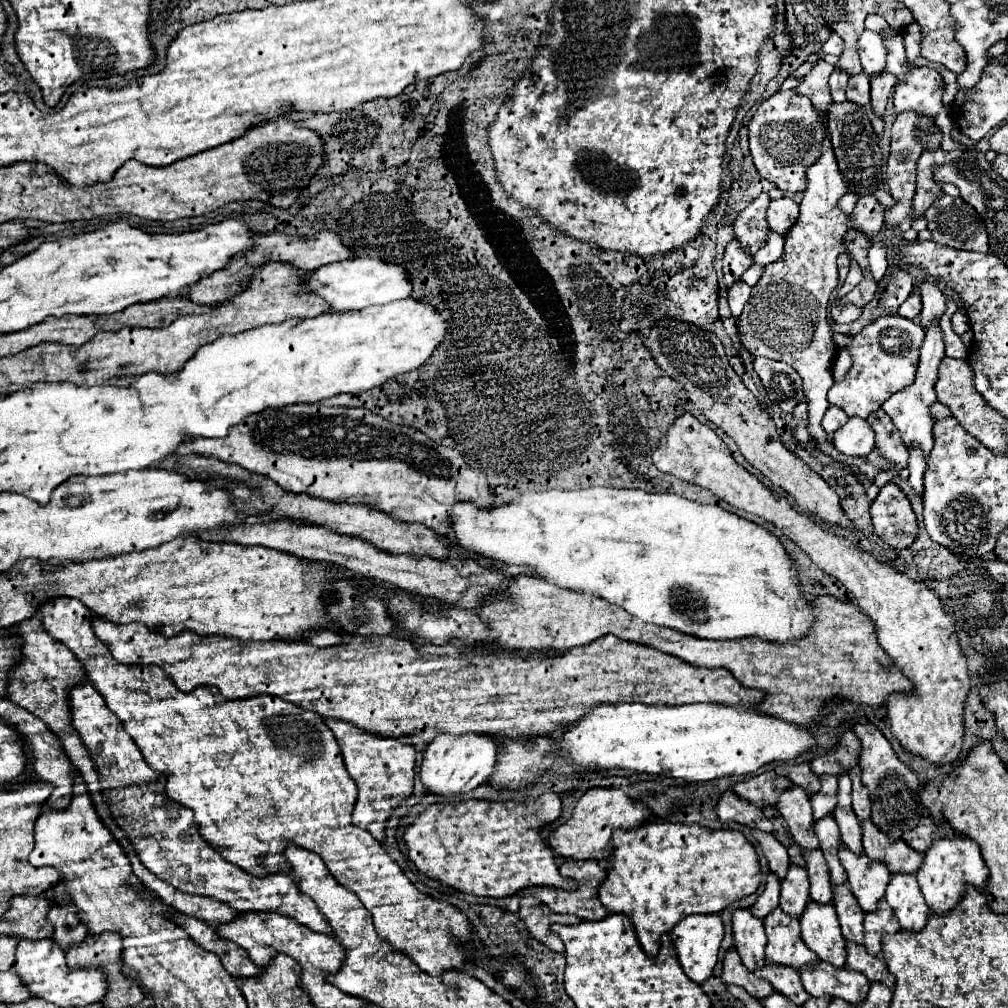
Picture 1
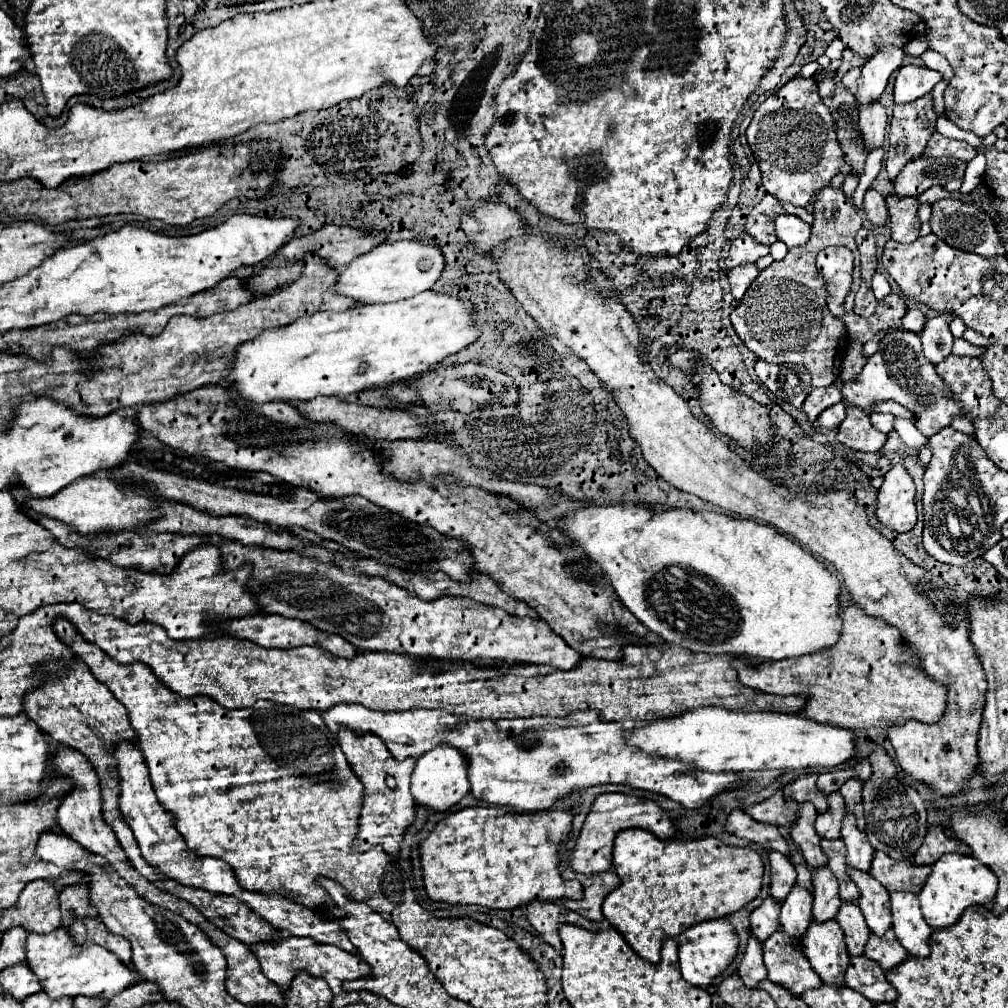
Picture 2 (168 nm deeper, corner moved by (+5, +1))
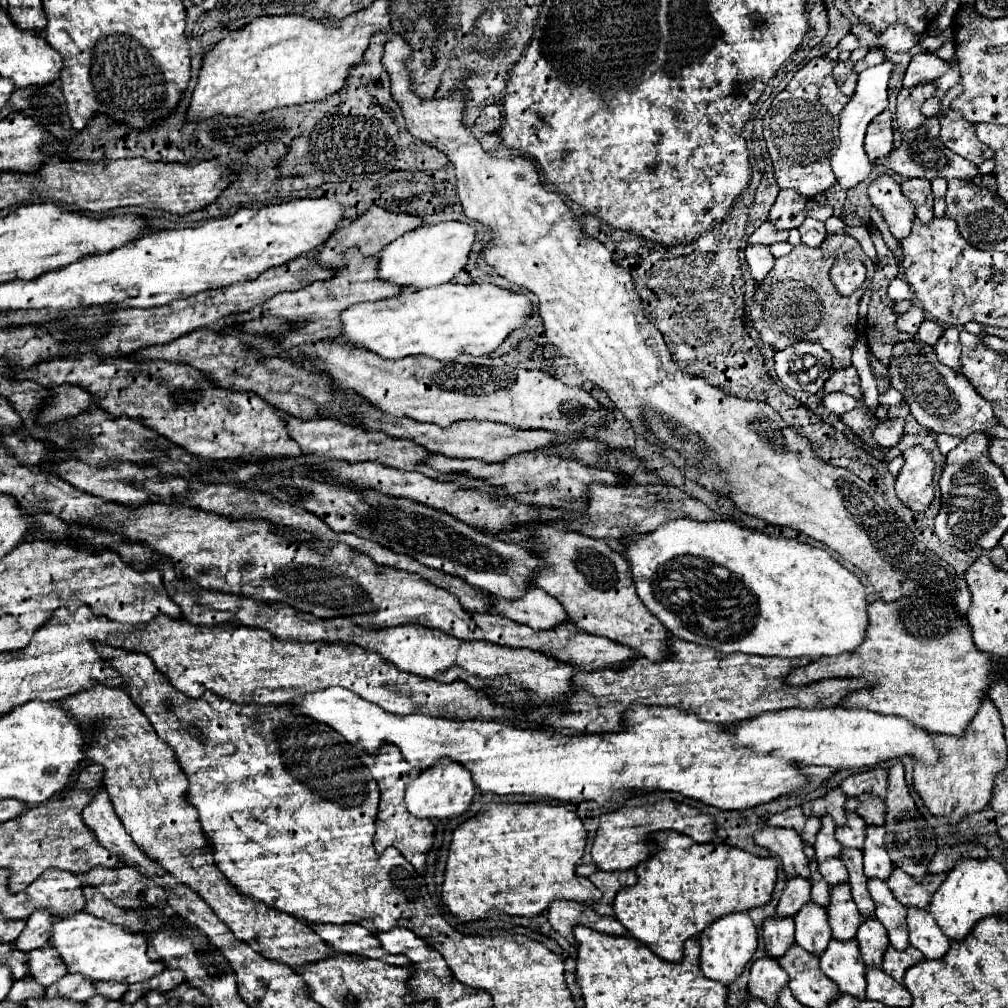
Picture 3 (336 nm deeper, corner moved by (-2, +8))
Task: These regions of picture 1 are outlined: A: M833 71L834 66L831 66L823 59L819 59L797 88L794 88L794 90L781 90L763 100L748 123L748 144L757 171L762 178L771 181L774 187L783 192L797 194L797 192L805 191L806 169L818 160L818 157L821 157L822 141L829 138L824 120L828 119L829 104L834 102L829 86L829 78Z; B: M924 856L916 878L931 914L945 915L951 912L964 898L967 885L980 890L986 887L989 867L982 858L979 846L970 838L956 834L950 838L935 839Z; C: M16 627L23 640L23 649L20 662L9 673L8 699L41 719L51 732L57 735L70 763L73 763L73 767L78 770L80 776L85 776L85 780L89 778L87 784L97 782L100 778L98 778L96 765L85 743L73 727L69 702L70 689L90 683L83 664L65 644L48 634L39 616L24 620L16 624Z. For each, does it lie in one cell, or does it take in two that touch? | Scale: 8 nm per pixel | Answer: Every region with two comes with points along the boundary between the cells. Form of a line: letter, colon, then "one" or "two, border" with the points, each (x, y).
A: two, border (793, 90), (806, 95), (810, 99), (812, 106), (823, 121)
B: one
C: one

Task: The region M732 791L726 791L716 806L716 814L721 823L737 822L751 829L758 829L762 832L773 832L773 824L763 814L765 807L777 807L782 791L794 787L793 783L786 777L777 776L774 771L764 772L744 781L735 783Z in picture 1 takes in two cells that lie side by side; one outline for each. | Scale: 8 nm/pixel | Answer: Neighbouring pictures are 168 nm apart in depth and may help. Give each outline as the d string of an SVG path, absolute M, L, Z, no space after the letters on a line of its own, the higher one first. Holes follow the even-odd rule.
M774 771L764 772L732 786L733 793L739 798L754 804L757 809L777 807L782 791L794 787L786 777L777 776Z
M726 791L720 797L716 814L721 823L737 822L737 824L767 833L774 830L774 825L764 816L762 809L757 809L754 804L739 798L733 791Z

